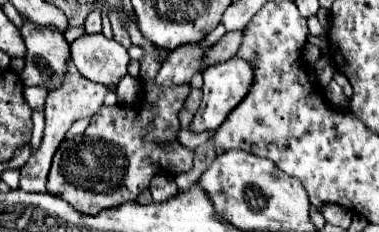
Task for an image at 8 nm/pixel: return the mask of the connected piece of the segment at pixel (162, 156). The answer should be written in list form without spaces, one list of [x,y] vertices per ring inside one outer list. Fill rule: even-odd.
[[[136,24],[128,26],[128,34],[134,44],[146,50],[146,58],[140,62],[143,93],[140,101],[130,107],[102,106],[100,112],[94,114],[92,126],[84,134],[60,144],[48,174],[48,192],[60,196],[84,214],[98,214],[100,210],[136,200],[136,196],[148,188],[156,172],[168,170],[180,174],[192,170],[194,164],[194,152],[180,146],[176,140],[176,132],[180,128],[178,112],[190,92],[190,86],[154,86],[154,76],[160,70],[160,62],[156,60],[156,46],[140,34]],[[164,138],[174,138],[174,144],[166,142]]]

